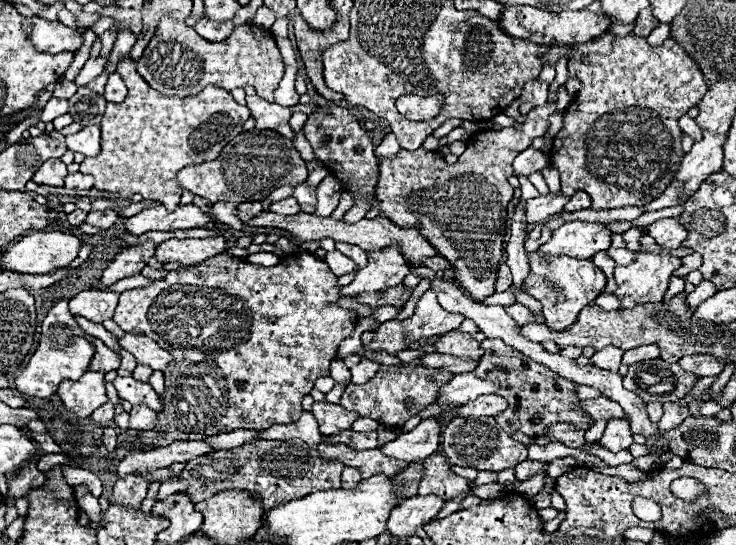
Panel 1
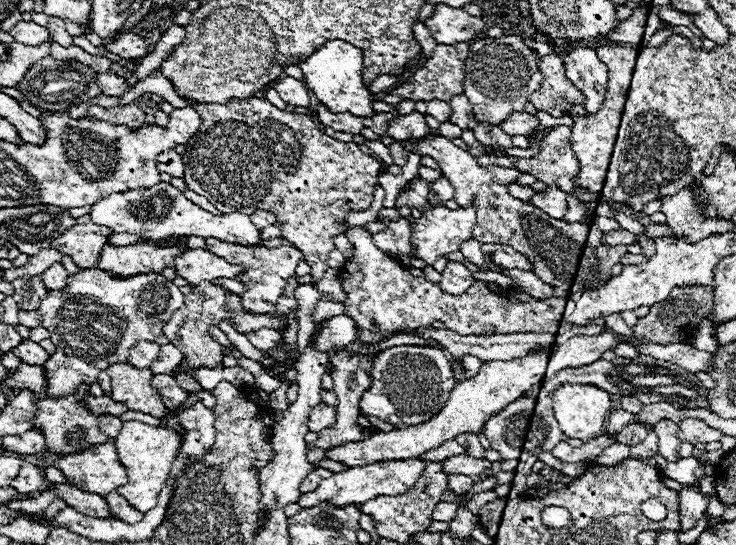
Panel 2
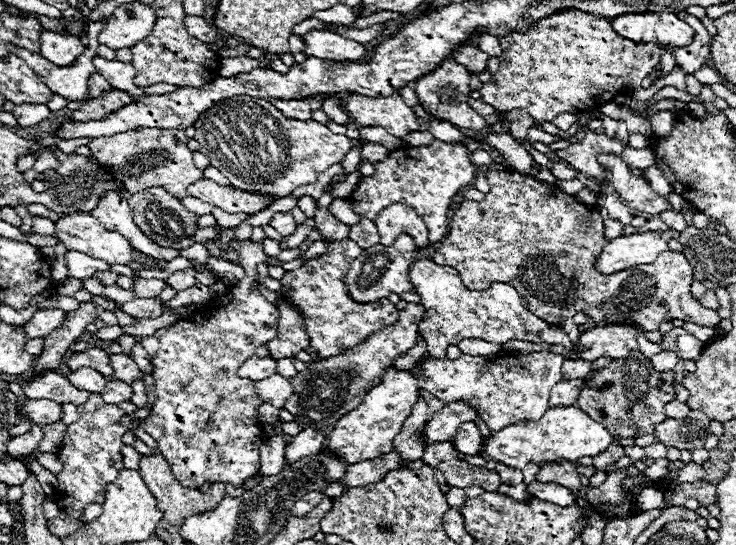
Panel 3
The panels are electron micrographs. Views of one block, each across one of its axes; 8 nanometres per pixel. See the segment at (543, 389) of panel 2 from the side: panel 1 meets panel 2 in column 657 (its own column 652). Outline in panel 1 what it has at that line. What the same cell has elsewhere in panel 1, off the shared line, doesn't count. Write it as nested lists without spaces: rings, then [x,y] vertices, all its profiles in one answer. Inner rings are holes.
[[[662,358],[656,360],[644,360],[644,364],[632,364],[628,366],[628,374],[624,376],[624,388],[628,388],[630,392],[636,392],[646,404],[648,402],[678,402],[680,398],[684,398],[690,388],[696,384],[698,376],[692,372],[684,372],[678,364],[670,364]]]

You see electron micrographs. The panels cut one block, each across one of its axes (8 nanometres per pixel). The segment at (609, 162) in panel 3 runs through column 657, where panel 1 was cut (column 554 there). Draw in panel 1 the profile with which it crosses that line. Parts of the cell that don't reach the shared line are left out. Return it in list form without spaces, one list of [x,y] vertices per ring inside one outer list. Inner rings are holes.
[[[548,192],[544,196],[532,198],[526,204],[526,220],[528,222],[542,222],[548,216],[554,216],[554,214],[562,212],[564,204],[568,204],[568,200],[570,200],[570,196],[564,196],[562,192],[558,192],[558,194]]]

